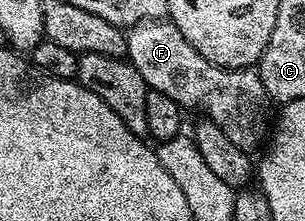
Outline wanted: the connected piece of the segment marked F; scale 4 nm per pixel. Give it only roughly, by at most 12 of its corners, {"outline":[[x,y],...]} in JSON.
{"outline":[[167,19],[132,26],[127,59],[148,88],[264,144],[256,70],[209,63]]}

